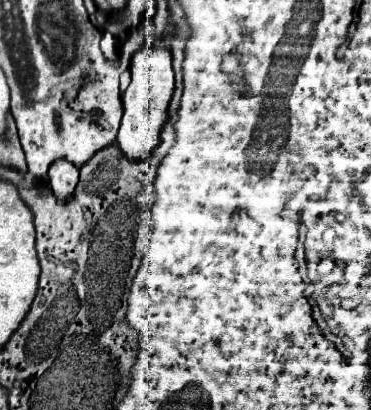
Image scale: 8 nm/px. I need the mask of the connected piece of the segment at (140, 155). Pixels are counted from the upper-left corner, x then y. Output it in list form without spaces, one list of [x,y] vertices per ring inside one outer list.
[[[161,40],[153,50],[141,50],[131,60],[131,84],[123,94],[123,120],[117,136],[117,146],[125,158],[133,162],[145,162],[153,156],[153,148],[161,142],[161,128],[167,120],[167,110],[173,94],[173,68],[171,52]]]

